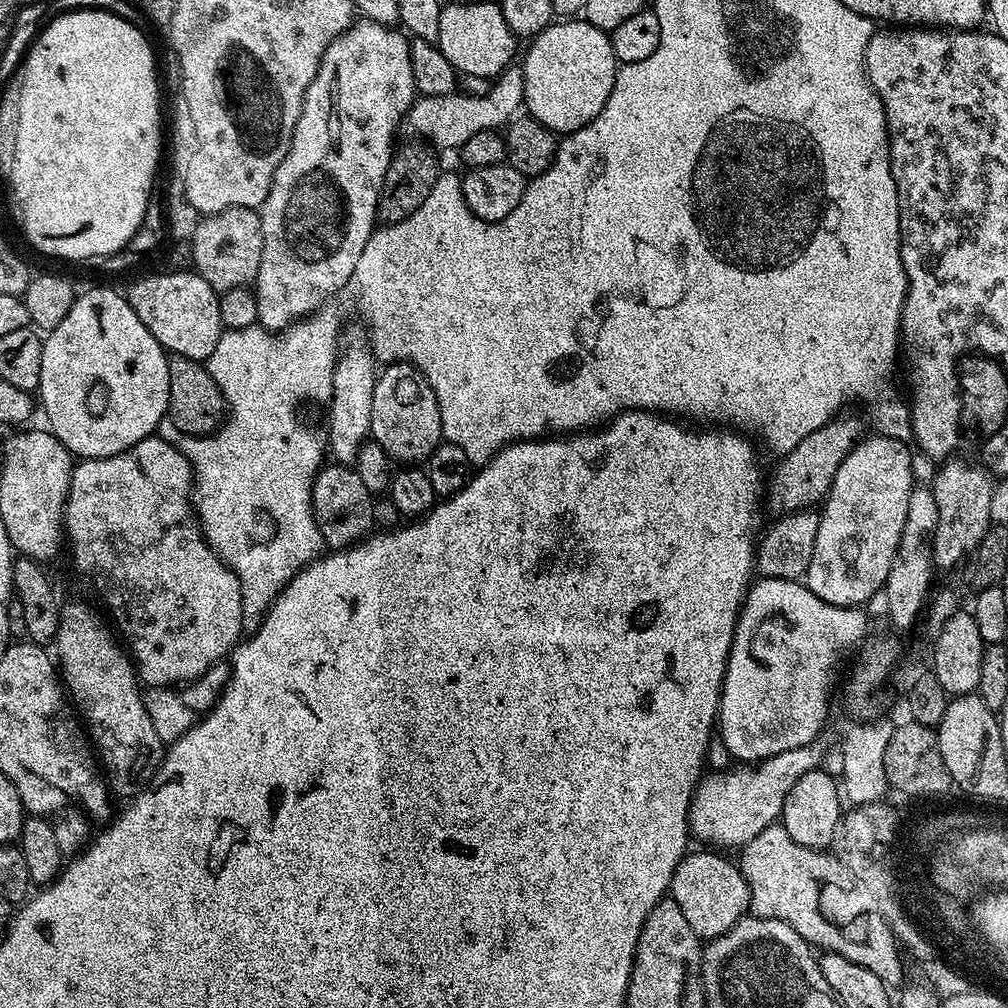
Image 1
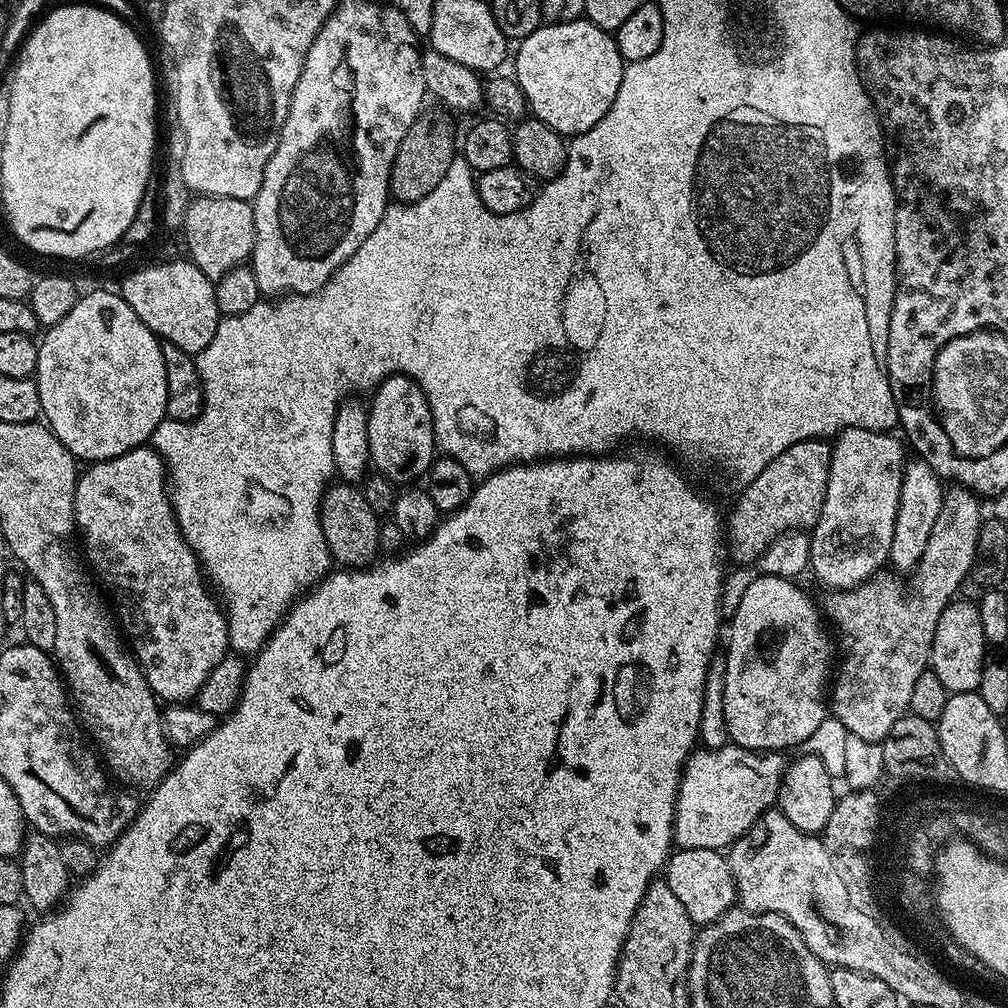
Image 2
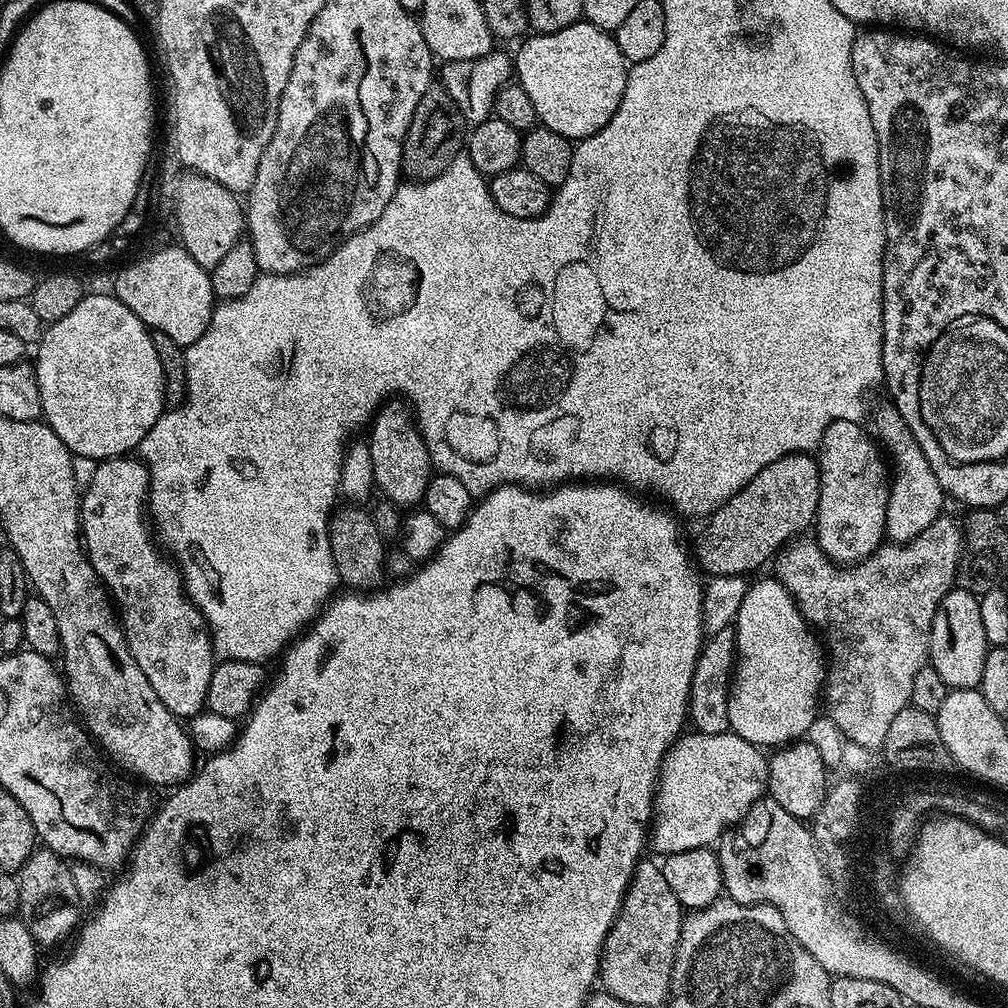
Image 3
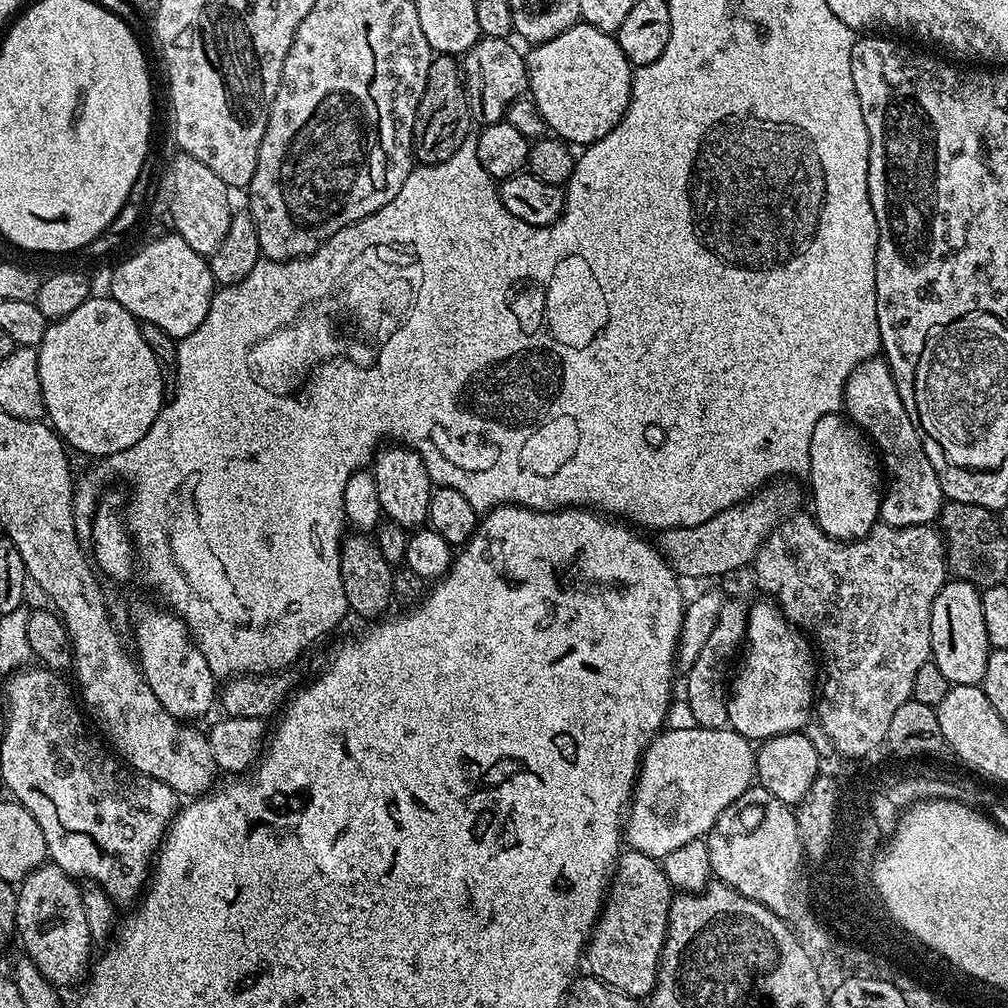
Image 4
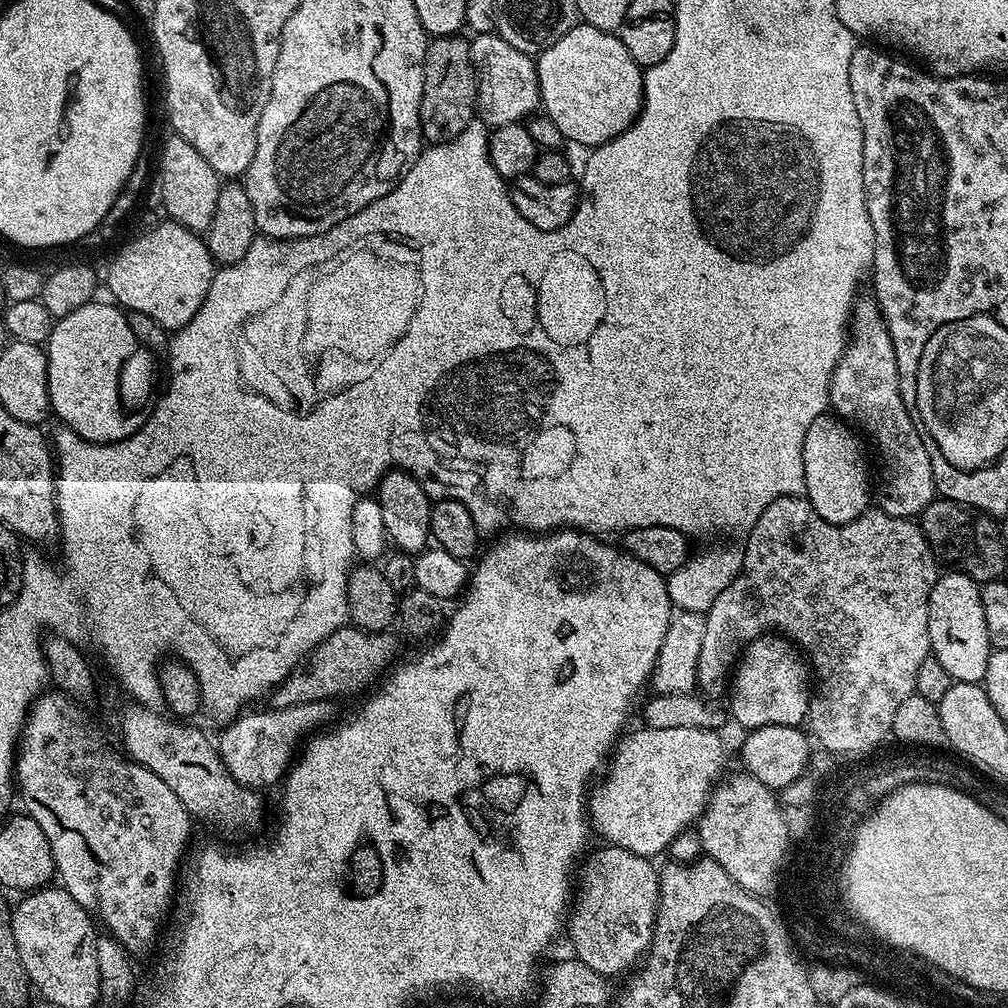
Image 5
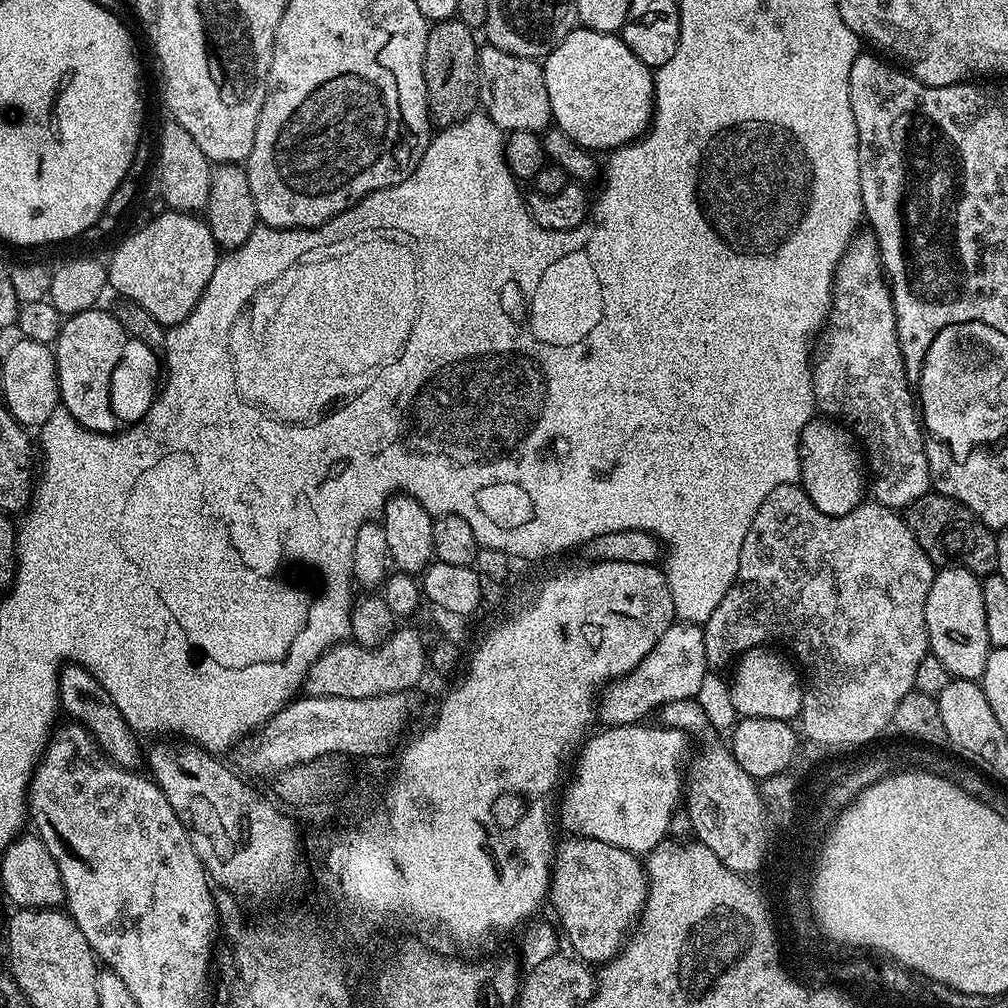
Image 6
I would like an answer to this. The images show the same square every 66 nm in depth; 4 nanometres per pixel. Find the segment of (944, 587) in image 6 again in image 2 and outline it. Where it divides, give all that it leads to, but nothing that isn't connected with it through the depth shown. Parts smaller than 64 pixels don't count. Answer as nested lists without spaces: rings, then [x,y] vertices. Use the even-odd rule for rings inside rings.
[[[967,598],[953,599],[952,603],[942,610],[942,618],[938,618],[938,630],[934,630],[934,642],[932,643],[932,659],[930,670],[938,674],[942,686],[951,694],[954,692],[975,692],[982,682],[982,670],[986,663],[986,645],[982,634],[982,618],[978,618],[978,607]]]

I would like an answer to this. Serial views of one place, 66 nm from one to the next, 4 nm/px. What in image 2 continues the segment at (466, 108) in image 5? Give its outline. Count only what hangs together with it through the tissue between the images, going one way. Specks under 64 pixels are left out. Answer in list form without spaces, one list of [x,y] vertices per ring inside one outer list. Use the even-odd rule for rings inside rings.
[[[436,106],[433,112],[428,111],[421,111],[406,138],[402,138],[398,154],[394,154],[388,190],[391,199],[401,204],[413,204],[426,198],[426,194],[430,194],[430,190],[434,190],[434,186],[446,178],[450,162],[458,156],[458,132],[456,136],[456,128],[451,120],[453,117],[440,106]]]

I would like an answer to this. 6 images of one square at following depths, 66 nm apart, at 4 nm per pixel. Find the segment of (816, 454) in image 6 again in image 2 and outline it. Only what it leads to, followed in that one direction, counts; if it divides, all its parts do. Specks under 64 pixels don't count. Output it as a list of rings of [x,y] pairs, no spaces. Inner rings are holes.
[[[846,428],[835,437],[826,502],[815,528],[811,529],[809,546],[810,572],[825,584],[825,589],[856,588],[889,563],[906,463],[905,445],[897,436],[865,428]]]

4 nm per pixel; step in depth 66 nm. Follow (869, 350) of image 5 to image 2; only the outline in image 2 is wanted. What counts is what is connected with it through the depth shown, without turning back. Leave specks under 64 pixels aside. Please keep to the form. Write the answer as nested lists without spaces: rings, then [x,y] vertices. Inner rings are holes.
[[[912,459],[904,465],[902,494],[898,494],[898,518],[894,518],[894,542],[890,542],[888,555],[891,567],[896,567],[897,569],[893,569],[900,574],[915,572],[922,554],[926,554],[926,542],[930,542],[930,530],[934,530],[938,514],[942,514],[942,502],[946,491],[940,477],[926,461]]]

